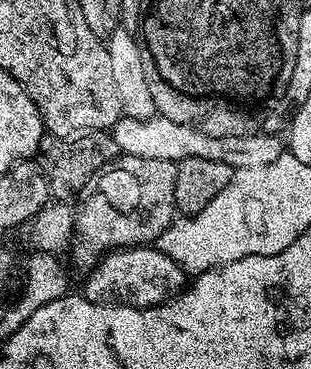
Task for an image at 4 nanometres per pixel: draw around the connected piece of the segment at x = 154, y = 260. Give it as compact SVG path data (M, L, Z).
M127 247L115 249L94 264L85 274L84 295L97 305L127 305L137 309L151 309L181 293L188 281L182 269L168 255L156 247Z

